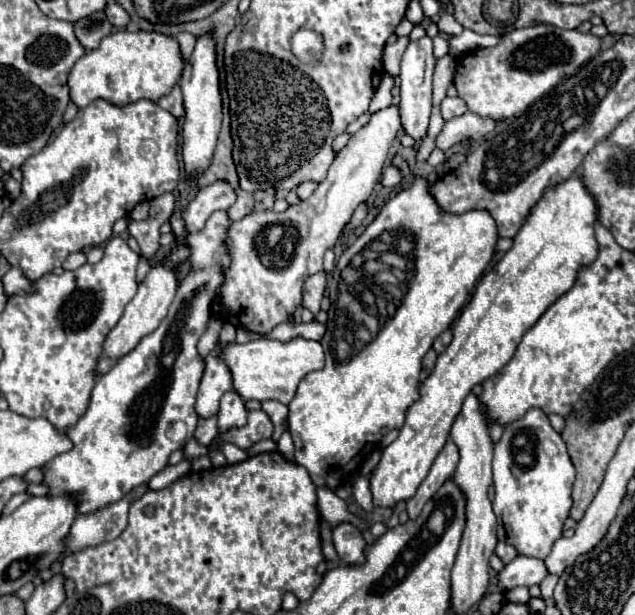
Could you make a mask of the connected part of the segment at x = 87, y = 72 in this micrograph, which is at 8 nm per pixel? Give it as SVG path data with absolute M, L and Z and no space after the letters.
M114 32L102 40L98 50L86 52L68 72L70 100L78 108L86 108L96 98L114 106L126 106L138 100L156 102L178 82L182 68L184 60L180 56L178 42L172 36L164 36L160 32Z

